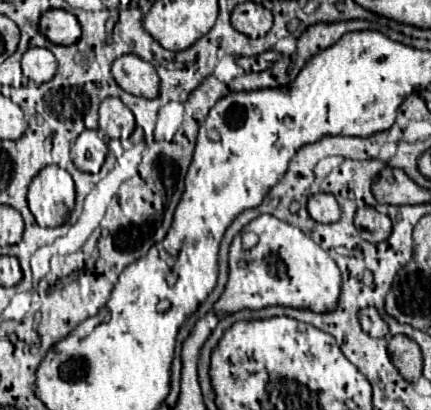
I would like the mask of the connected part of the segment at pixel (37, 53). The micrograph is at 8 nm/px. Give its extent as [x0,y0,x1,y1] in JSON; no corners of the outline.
[22,48,56,84]

